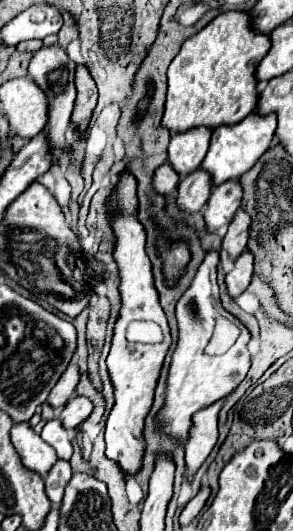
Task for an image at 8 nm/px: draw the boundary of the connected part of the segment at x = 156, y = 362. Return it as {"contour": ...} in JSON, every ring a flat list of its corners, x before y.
{"contour":[[129,169,121,171,115,191,107,197,107,209,113,217,115,251,113,259,119,269,119,293,121,309,115,321,113,345,107,357,107,369,115,387,115,405,107,417,105,443,109,459,117,461,125,473,137,473,143,459,145,441,141,437,143,421,153,405,153,389,157,385,165,355,171,345,171,333,167,317,159,305,159,293,153,283,151,261,145,253,147,235,145,227,137,219,137,181]]}

